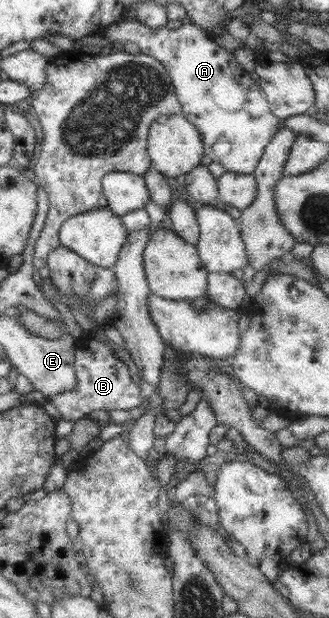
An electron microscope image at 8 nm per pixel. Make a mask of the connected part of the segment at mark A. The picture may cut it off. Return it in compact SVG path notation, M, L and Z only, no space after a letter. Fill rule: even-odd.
M123 21L113 24L108 29L107 37L115 45L134 42L139 46L141 53L151 55L166 66L175 86L175 94L182 102L182 115L194 123L201 134L206 162L219 163L229 172L248 175L255 172L265 147L279 130L280 118L271 112L269 102L258 83L239 65L232 52L215 43L209 34L189 21L185 21L176 30L167 27L155 29L137 21Z

